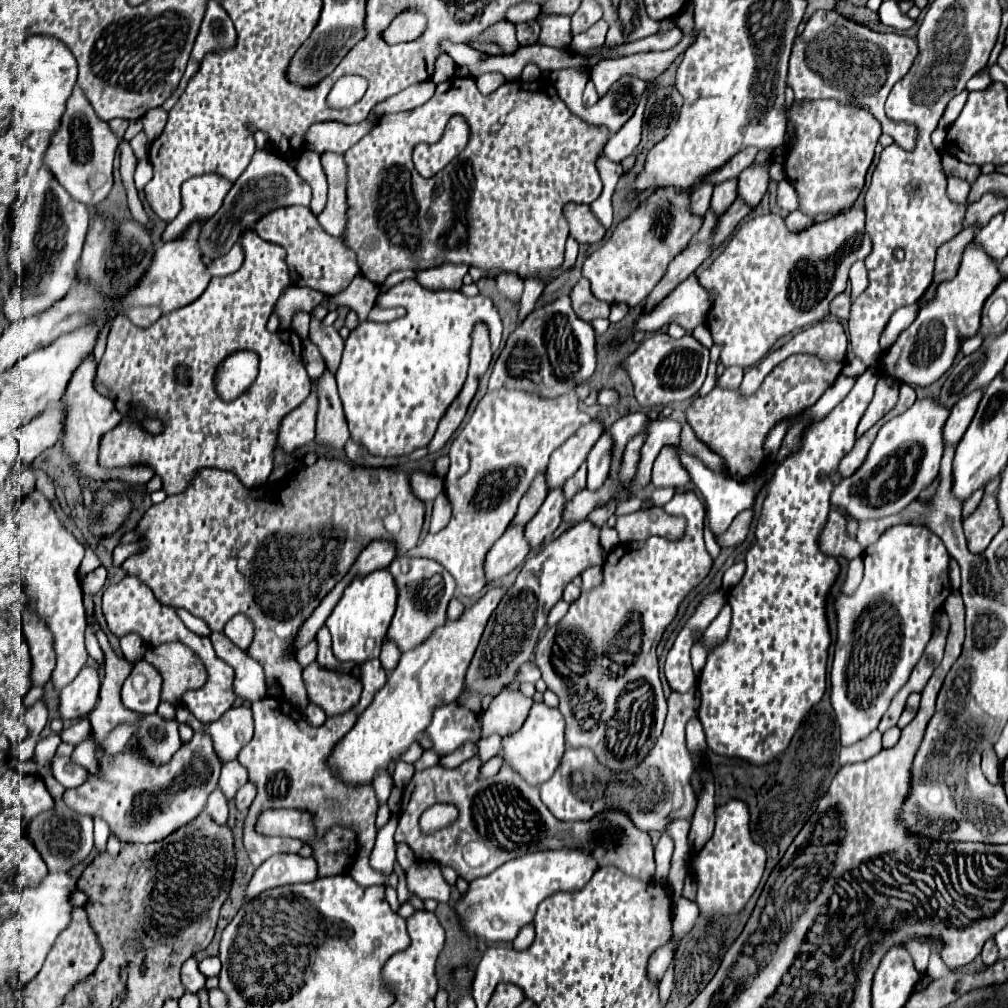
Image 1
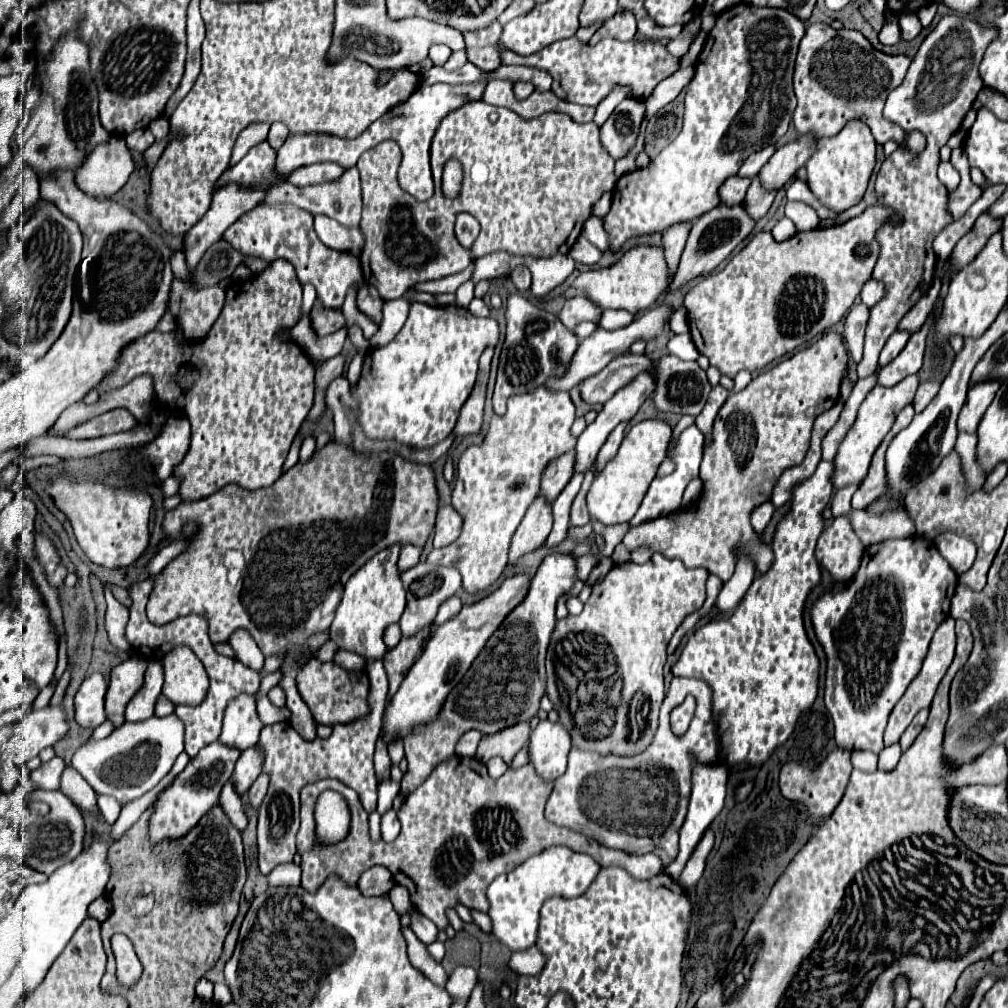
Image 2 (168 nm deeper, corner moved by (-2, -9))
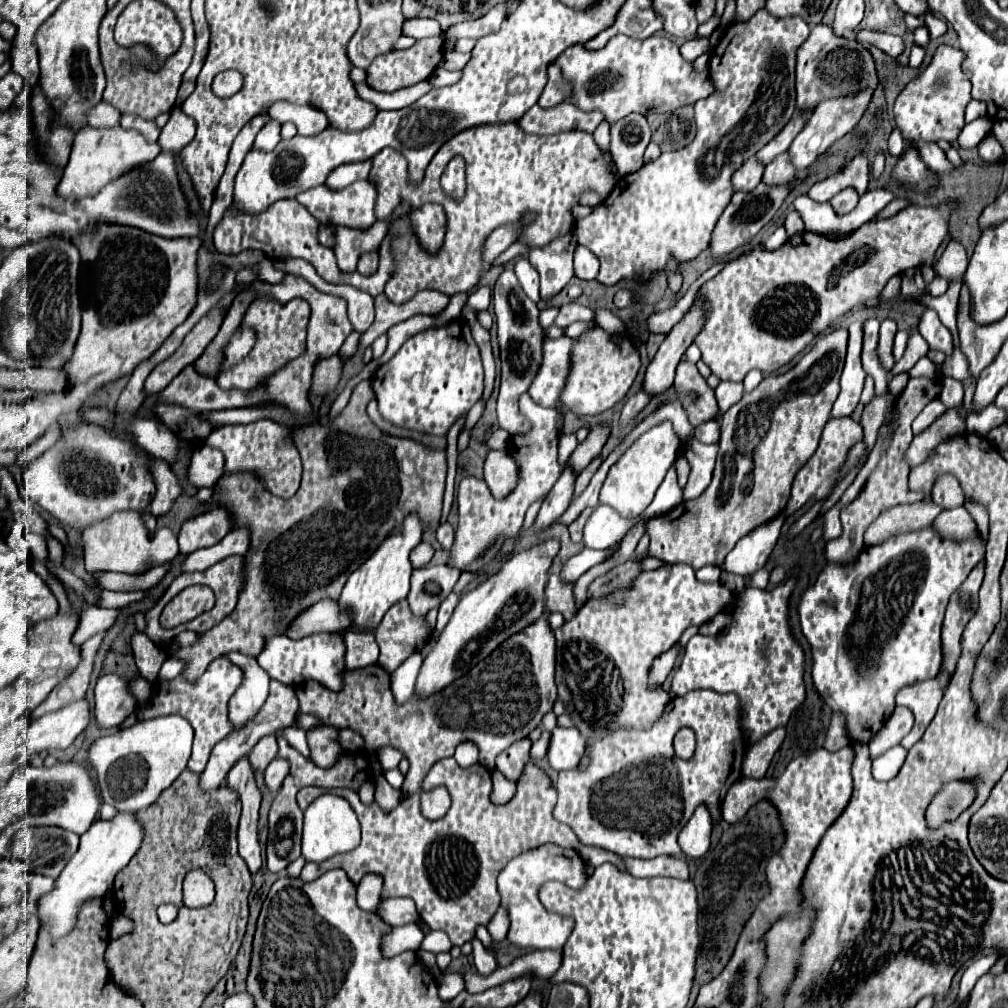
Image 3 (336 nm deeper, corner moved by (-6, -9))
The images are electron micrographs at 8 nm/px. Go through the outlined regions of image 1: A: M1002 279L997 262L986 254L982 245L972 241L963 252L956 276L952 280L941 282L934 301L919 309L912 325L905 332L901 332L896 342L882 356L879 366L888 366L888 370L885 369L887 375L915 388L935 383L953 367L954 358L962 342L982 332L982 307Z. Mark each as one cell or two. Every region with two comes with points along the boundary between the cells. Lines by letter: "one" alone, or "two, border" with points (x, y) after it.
A: one

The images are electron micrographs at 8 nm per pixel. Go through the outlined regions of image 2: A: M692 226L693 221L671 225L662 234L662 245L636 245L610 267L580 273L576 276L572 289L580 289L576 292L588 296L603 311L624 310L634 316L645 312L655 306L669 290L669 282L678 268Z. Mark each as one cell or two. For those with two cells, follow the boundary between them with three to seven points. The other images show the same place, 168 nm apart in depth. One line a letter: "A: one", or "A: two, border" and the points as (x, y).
A: two, border (663, 244), (664, 259), (667, 263), (668, 272), (671, 275)

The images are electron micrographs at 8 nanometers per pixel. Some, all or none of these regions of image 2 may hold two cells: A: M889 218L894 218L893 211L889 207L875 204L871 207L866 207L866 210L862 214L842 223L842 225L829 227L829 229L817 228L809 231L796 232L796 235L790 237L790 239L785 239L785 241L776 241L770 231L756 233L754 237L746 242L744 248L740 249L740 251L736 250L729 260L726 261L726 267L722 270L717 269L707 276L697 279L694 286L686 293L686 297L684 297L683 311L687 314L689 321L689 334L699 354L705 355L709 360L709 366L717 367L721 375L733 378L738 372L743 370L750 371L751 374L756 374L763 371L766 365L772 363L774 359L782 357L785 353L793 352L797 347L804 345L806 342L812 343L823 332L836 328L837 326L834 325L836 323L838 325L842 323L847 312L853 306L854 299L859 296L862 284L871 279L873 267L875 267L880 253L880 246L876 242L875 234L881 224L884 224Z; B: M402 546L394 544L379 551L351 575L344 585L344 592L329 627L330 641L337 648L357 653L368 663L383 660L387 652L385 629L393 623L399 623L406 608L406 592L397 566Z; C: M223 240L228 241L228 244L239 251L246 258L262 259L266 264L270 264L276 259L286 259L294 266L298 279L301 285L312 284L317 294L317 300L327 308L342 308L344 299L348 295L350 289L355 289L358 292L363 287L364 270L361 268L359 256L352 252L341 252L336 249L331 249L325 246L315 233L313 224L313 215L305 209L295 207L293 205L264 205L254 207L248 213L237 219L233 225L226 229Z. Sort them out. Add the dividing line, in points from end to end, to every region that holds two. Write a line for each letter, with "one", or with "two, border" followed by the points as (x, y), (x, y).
A: one
B: one
C: one

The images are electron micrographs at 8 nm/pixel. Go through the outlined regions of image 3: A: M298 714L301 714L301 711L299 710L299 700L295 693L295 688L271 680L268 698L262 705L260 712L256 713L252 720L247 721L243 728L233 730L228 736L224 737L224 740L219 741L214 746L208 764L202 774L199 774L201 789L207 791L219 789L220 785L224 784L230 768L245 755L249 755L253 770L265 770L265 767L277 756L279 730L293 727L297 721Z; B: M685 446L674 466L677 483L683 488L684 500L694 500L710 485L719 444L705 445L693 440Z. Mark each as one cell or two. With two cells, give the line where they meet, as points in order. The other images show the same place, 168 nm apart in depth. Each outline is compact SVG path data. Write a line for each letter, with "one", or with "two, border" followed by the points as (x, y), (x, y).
A: two, border (277, 734), (265, 734), (252, 747), (249, 754)
B: two, border (682, 454), (690, 467), (687, 481), (682, 487)

